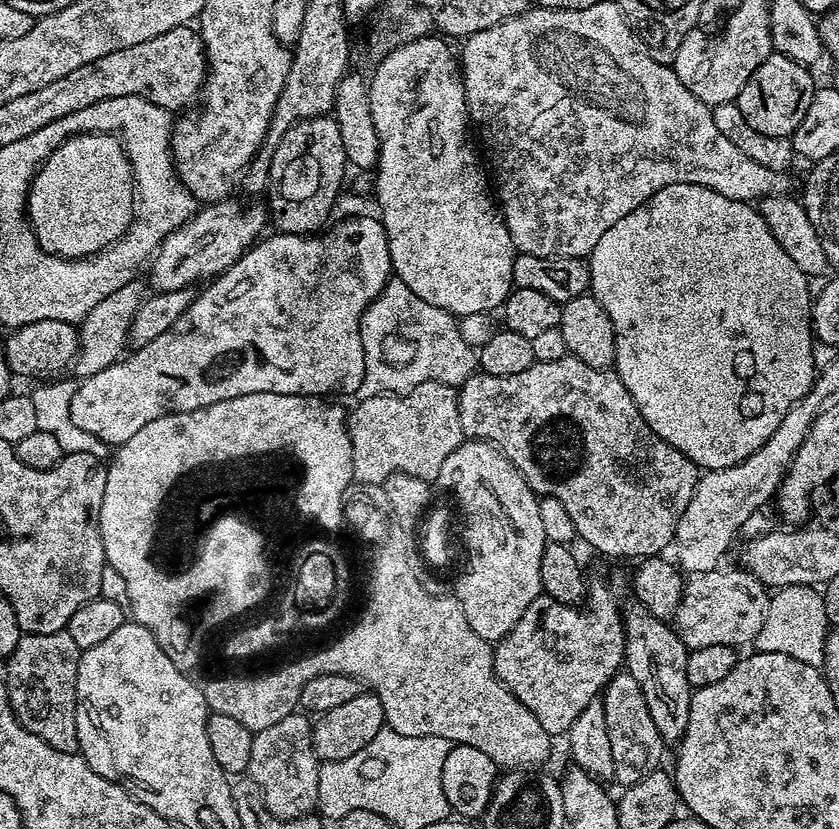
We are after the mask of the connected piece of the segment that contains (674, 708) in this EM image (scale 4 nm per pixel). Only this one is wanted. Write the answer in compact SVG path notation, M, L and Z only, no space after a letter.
M634 598L621 599L620 617L624 619L623 667L642 686L646 694L646 706L650 706L650 718L658 726L658 734L665 745L676 746L686 734L686 722L690 722L690 702L694 689L686 678L686 658L689 648L665 621L654 618L642 602Z

